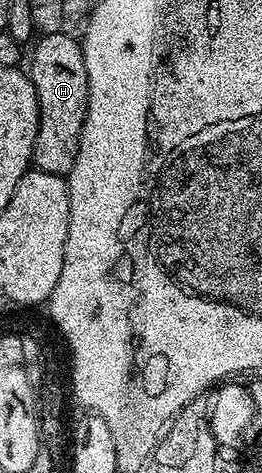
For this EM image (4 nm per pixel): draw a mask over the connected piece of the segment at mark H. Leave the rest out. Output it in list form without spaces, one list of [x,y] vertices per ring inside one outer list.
[[[65,30],[57,31],[51,35],[41,36],[33,44],[34,52],[29,52],[28,74],[32,85],[36,89],[38,98],[38,132],[34,142],[33,166],[44,173],[53,175],[69,176],[72,165],[76,165],[76,153],[80,145],[80,133],[84,129],[84,121],[88,113],[88,69],[84,65],[84,53],[82,44],[77,38],[66,35]]]

